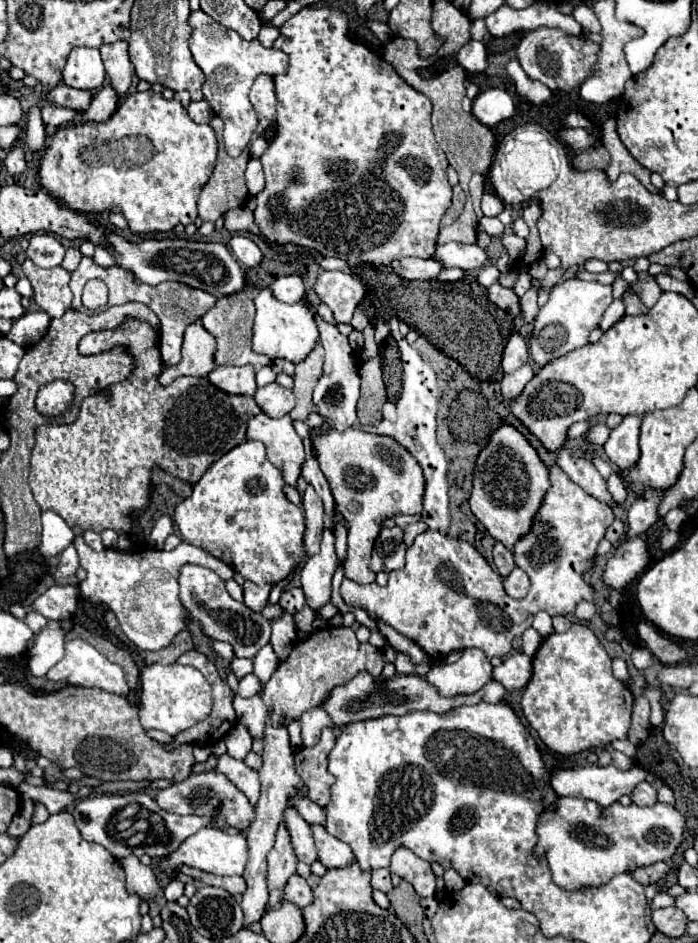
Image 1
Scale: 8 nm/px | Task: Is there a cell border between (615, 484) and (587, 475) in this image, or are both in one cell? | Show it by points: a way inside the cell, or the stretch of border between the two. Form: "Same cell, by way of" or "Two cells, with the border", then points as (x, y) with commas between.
Two cells, with the border (606, 479), (607, 488), (609, 489), (611, 496), (615, 499), (615, 502), (617, 502), (618, 505)

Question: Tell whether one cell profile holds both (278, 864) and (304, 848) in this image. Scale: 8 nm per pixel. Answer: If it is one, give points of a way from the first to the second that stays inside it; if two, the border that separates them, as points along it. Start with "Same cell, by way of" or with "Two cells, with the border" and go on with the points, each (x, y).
Two cells, with the border (282, 819), (285, 821), (286, 827), (288, 828), (289, 834), (291, 835), (292, 847), (295, 851), (295, 854), (297, 855), (298, 861)

